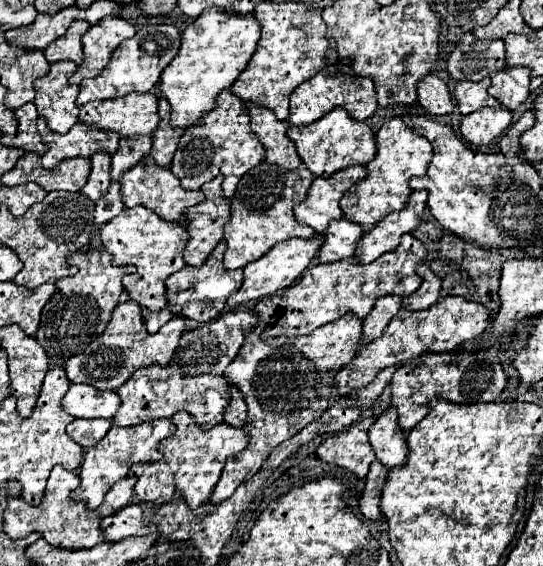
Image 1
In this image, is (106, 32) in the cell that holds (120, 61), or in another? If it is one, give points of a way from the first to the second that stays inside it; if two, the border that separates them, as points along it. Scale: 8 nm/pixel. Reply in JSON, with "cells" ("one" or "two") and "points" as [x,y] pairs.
{"cells":"two","points":[[80,85],[83,80],[96,78],[101,73],[101,70],[108,66],[113,52],[123,43],[123,40],[132,38],[136,34],[137,28]]}

